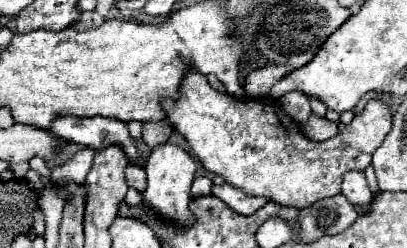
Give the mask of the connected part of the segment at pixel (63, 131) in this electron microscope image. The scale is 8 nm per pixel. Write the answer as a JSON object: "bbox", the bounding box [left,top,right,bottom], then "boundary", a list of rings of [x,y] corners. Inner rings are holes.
{"bbox":[51,115,139,163],"boundary":[[[59,115],[51,121],[51,133],[57,137],[69,139],[73,143],[81,143],[87,147],[103,149],[107,145],[119,143],[123,145],[131,163],[139,159],[139,151],[125,127],[123,121],[115,121],[111,117],[73,117],[73,115]]]}

